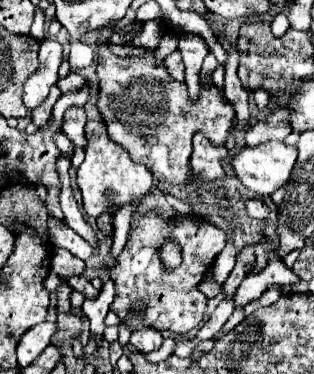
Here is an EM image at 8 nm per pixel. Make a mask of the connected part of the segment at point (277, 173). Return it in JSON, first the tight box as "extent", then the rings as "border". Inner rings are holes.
{"extent":[234,142,298,196],"border":[[[264,142],[254,148],[244,148],[234,160],[234,172],[248,190],[260,196],[270,196],[280,190],[292,176],[298,150],[284,142]]]}

